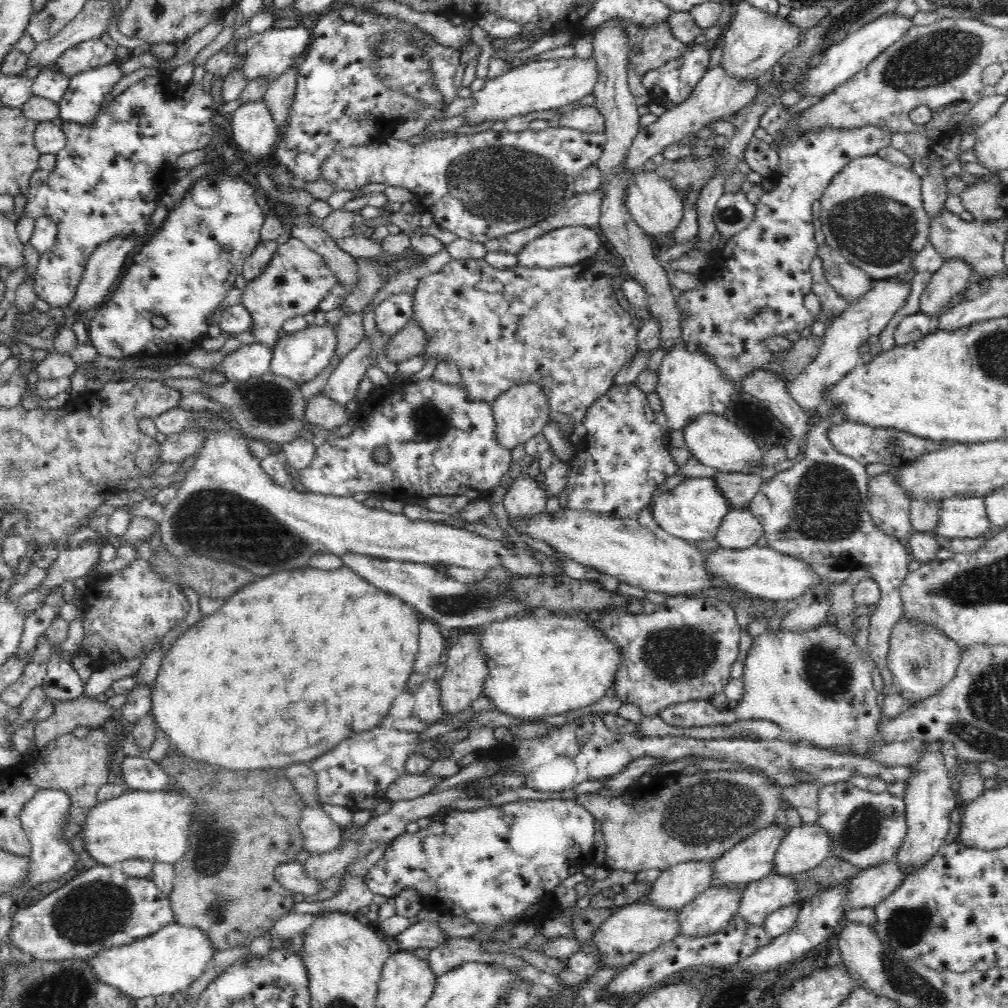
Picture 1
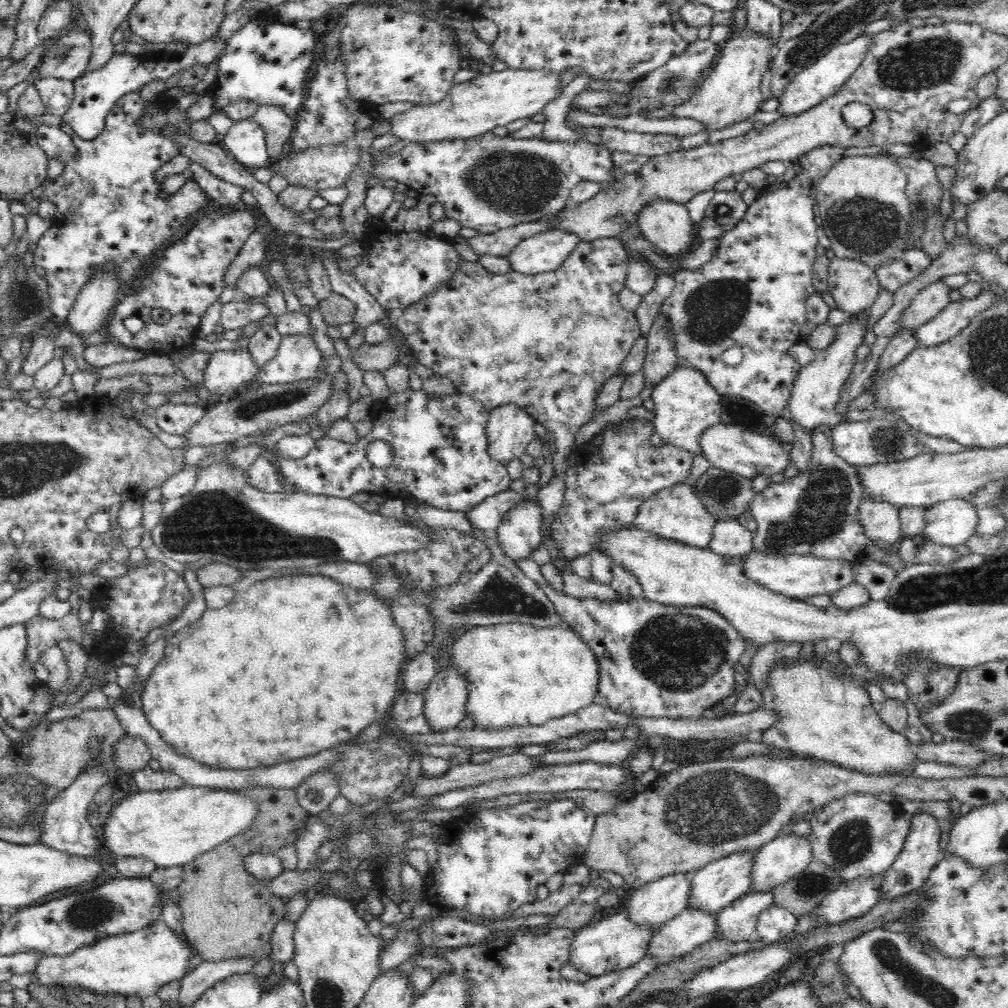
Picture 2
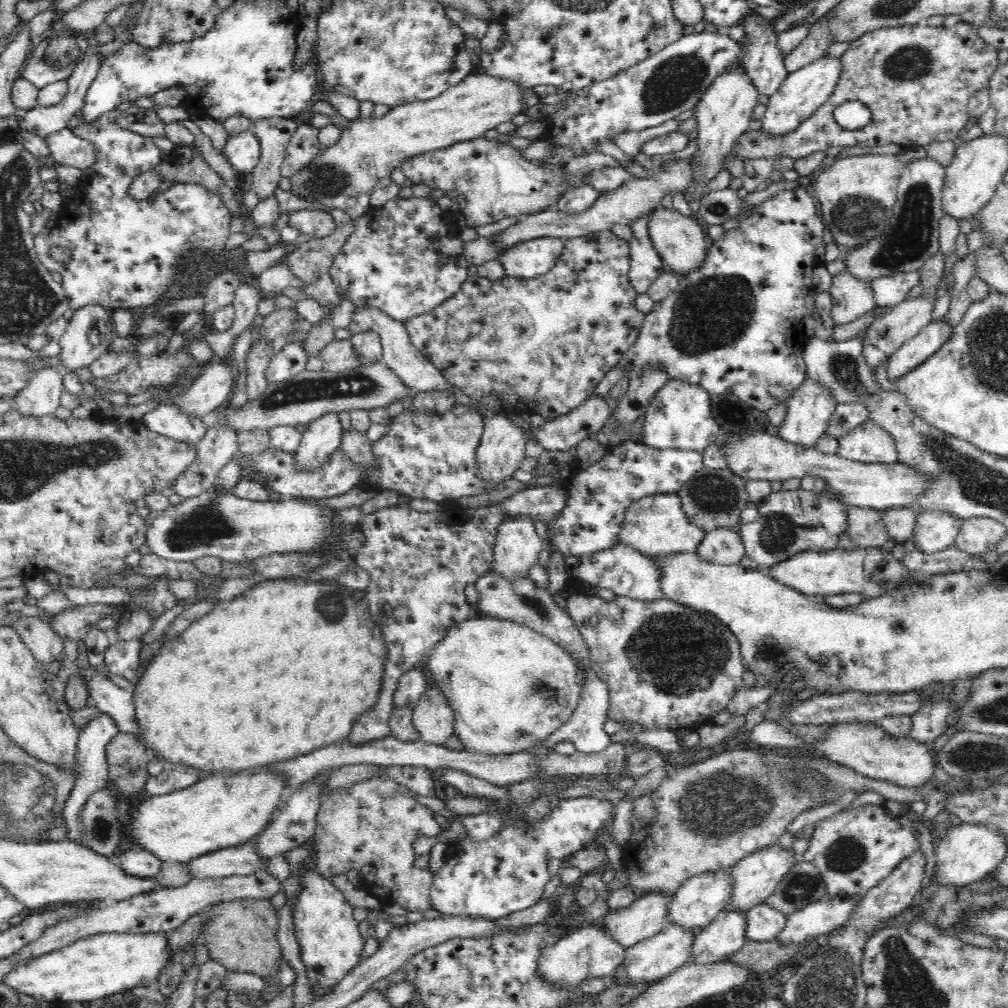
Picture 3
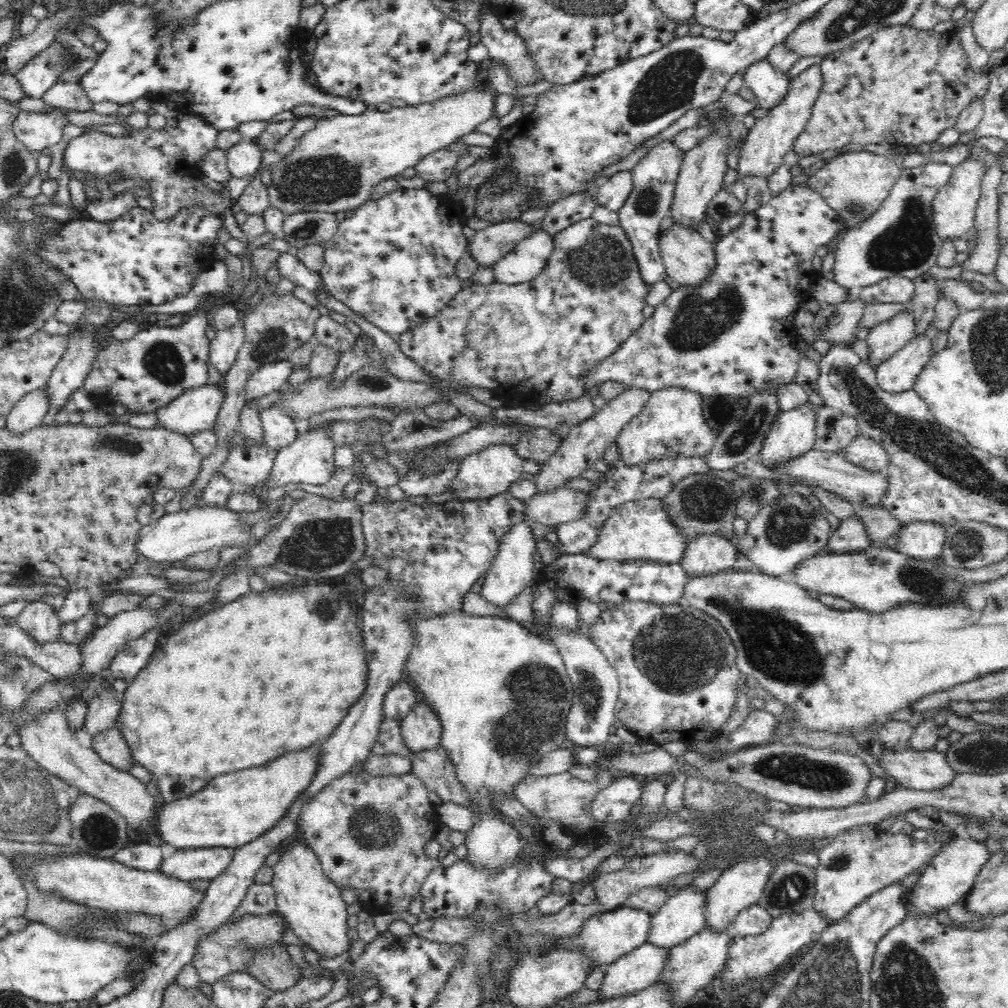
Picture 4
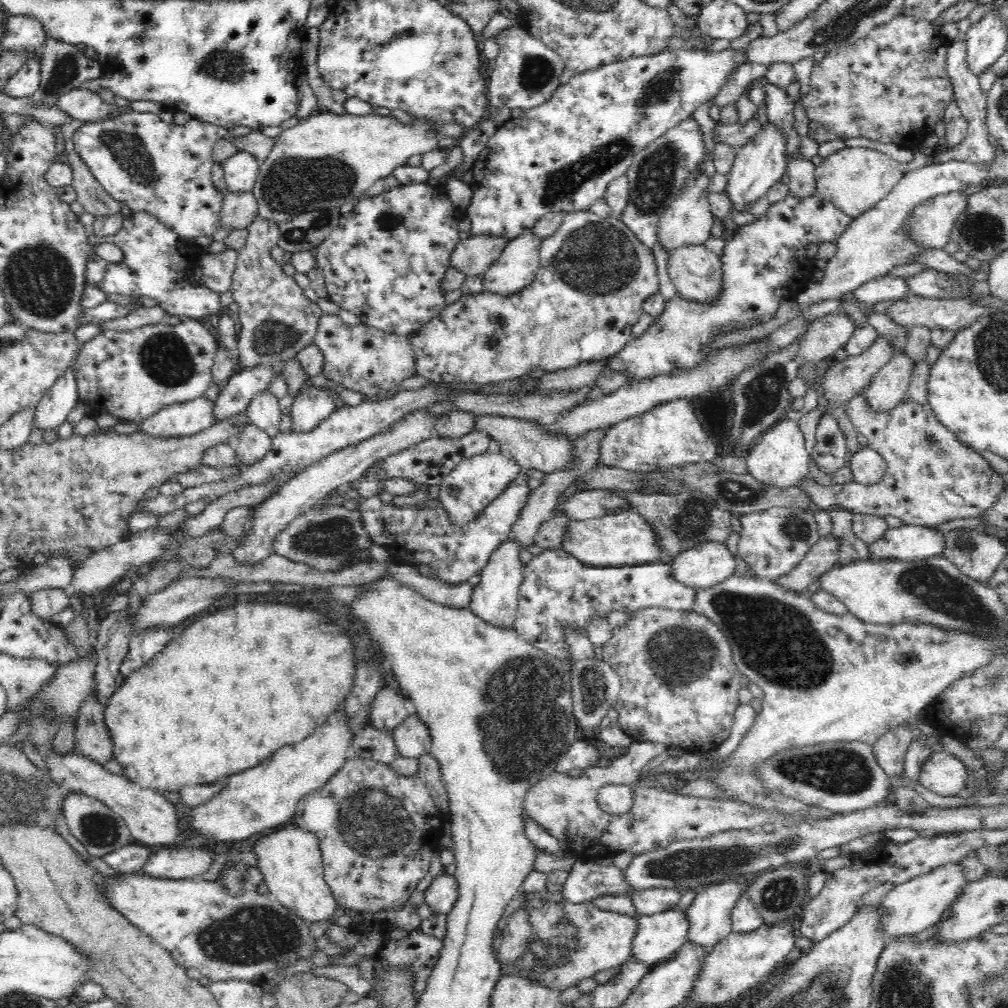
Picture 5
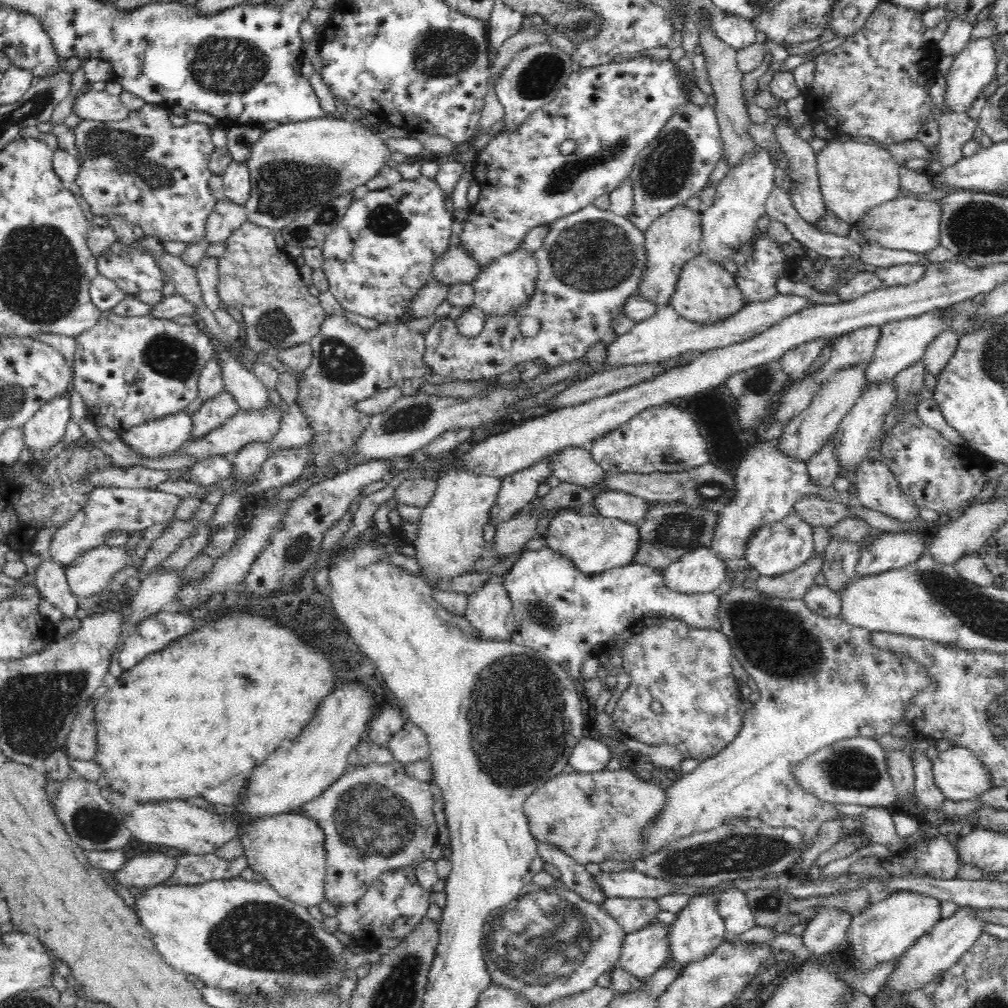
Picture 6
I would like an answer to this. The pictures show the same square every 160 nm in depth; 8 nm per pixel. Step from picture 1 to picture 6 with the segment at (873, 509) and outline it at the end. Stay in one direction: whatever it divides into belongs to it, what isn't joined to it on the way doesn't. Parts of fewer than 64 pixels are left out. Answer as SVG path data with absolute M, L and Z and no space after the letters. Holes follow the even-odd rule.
M814 555L803 566L780 576L758 575L752 585L760 594L779 600L803 599L806 591L815 585L814 577L822 570L824 557Z

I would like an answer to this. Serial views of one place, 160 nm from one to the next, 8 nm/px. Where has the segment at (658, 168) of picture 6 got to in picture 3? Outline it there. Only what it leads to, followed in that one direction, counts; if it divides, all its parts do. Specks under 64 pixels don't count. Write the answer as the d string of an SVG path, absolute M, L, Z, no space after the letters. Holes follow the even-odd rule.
M660 204L653 207L652 210L642 212L634 222L629 224L632 231L628 240L630 282L639 293L646 293L656 278L665 273L662 257L658 254L648 230L648 225L658 208L661 208Z

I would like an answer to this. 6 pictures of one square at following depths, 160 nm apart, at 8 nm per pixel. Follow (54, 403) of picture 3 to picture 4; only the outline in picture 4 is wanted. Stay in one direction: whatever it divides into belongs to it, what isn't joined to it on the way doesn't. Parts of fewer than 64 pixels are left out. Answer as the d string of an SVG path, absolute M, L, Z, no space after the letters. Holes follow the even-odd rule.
M34 390L12 407L12 411L7 416L5 428L12 434L30 433L30 430L43 425L49 410L46 390Z

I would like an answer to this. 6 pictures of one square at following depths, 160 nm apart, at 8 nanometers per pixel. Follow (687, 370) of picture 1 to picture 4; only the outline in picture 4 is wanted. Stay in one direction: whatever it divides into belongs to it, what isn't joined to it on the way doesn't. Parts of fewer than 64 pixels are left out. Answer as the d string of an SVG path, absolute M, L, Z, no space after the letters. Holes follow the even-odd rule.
M670 387L650 393L643 410L624 426L616 438L620 461L632 467L648 465L665 458L705 459L717 437L708 427L702 410L701 395L696 392Z

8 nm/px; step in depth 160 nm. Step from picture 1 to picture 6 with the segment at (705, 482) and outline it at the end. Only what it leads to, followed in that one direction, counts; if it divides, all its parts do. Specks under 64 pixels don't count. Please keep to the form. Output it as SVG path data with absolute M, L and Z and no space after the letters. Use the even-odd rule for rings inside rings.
M572 507L559 509L543 535L544 546L572 562L584 574L600 574L632 564L638 550L638 525L602 514L584 516Z

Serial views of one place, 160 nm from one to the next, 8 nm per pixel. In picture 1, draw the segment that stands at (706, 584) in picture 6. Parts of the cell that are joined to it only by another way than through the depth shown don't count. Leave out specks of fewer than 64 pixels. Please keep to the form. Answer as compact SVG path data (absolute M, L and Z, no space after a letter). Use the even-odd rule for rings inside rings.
M729 510L718 525L714 538L720 548L729 550L743 550L757 545L757 540L763 536L761 524L752 516L749 510Z

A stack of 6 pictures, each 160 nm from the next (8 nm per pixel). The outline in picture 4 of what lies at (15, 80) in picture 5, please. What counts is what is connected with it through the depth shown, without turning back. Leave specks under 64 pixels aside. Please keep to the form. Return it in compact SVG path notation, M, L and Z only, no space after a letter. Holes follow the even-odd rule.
M52 42L15 75L26 97L40 98L55 86L62 72L60 61L64 53L65 46L58 46Z

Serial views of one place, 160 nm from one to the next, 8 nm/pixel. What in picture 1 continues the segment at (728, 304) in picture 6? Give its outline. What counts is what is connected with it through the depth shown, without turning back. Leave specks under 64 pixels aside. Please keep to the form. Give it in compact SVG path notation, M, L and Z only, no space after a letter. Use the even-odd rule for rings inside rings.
M639 169L636 182L628 190L626 205L632 214L633 220L642 227L652 238L674 238L675 230L683 222L685 216L685 200L653 170Z

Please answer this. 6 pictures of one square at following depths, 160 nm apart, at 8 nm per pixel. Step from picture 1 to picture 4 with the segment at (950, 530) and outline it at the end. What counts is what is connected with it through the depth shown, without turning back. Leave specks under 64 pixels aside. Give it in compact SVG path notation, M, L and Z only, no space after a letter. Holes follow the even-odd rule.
M915 522L903 526L897 534L894 551L911 559L938 560L943 554L946 540L944 526L934 522Z

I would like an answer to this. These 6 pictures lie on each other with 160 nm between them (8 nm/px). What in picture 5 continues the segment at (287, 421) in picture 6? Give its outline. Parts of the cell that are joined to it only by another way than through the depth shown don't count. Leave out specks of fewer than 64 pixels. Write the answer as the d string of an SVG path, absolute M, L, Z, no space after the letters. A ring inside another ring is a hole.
M309 387L300 391L292 402L292 433L315 430L322 420L336 410L336 395L326 387Z

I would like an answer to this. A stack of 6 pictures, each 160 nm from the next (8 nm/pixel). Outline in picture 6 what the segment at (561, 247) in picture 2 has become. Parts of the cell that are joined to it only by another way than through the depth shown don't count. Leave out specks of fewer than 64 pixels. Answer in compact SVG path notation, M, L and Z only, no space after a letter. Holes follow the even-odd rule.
M518 248L510 254L501 255L488 265L487 269L480 271L471 282L473 299L471 308L478 309L484 317L500 318L519 316L528 308L539 277L539 268L533 254Z

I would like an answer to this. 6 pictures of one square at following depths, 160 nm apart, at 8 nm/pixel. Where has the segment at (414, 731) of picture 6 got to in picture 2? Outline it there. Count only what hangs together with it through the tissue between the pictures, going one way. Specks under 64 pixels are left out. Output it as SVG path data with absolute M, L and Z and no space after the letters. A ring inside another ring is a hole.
M446 668L436 673L424 694L424 716L434 734L454 730L464 720L465 702L468 697L463 676Z

